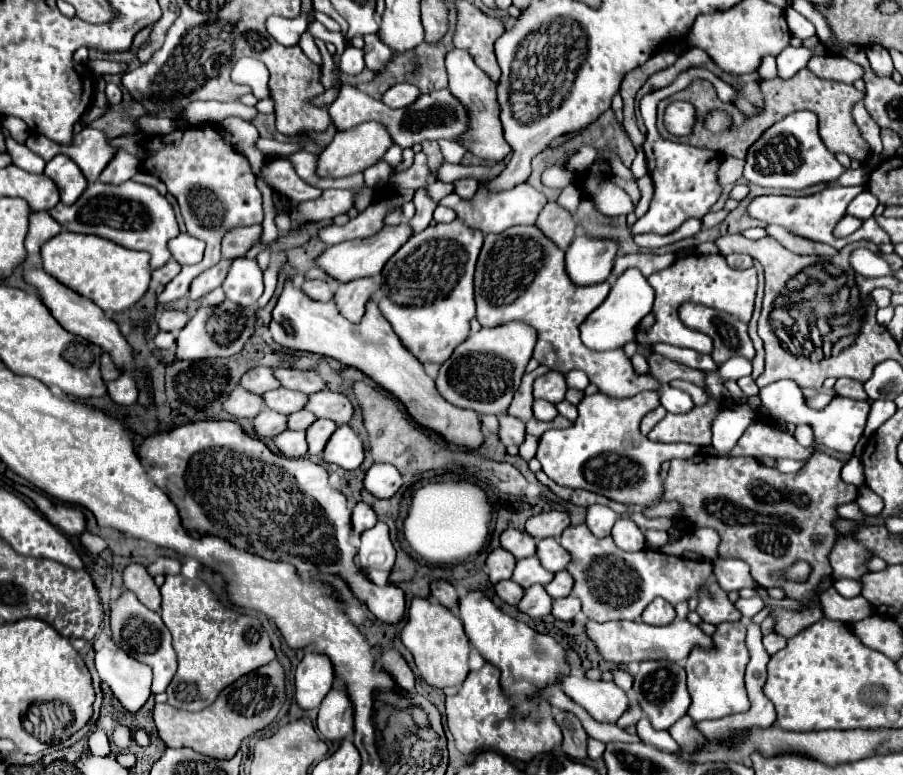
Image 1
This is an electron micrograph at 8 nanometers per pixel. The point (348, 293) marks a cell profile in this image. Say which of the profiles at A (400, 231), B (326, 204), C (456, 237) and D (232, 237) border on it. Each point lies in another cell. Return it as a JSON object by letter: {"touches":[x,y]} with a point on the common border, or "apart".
{"A":{"touches":[356,279]},"B":"apart","C":{"touches":[378,289]},"D":"apart"}

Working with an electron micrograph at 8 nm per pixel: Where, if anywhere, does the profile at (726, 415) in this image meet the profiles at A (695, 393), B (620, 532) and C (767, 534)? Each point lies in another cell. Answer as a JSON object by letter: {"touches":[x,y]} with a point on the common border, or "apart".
{"A":"apart","B":"apart","C":{"touches":[719,456]}}

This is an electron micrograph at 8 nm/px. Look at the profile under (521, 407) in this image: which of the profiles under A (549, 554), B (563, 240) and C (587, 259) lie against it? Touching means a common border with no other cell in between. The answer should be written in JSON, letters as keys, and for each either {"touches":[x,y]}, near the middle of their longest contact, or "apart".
{"A":"apart","B":"apart","C":"apart"}

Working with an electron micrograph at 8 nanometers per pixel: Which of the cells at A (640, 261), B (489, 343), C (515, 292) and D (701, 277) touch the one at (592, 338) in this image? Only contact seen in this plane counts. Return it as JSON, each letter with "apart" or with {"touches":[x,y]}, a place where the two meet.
{"A":{"touches":[629,268]},"B":"apart","C":{"touches":[585,319]},"D":{"touches":[653,291]}}

